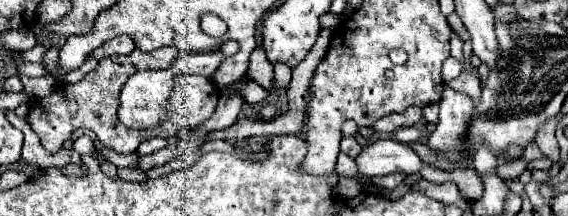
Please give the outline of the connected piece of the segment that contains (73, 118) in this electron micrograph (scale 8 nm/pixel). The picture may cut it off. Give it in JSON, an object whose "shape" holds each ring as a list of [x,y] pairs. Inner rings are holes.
{"shape":[[[167,46],[161,50],[153,50],[153,52],[141,52],[141,50],[133,50],[127,56],[109,56],[99,60],[99,66],[89,72],[81,82],[77,84],[59,84],[55,88],[55,92],[47,98],[35,100],[29,104],[29,114],[27,114],[27,122],[33,128],[33,132],[39,136],[41,146],[55,154],[59,152],[59,148],[71,138],[73,130],[77,128],[89,128],[97,134],[99,142],[119,154],[133,154],[139,144],[143,140],[149,140],[153,136],[163,136],[163,138],[171,138],[175,134],[179,134],[181,130],[189,128],[189,120],[179,120],[177,124],[173,124],[171,120],[161,126],[155,126],[153,130],[133,130],[127,128],[119,118],[117,118],[117,106],[119,106],[119,92],[125,84],[125,80],[139,72],[139,70],[163,70],[173,66],[173,62],[177,60],[179,50],[175,46]]]}

